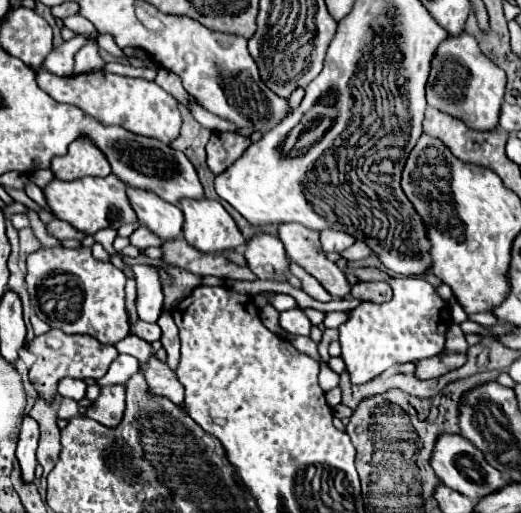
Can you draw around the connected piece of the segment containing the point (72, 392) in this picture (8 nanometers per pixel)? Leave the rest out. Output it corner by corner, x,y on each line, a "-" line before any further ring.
62,378
60,386
58,386
58,394
64,398
72,398
72,400
82,400
86,396
86,384
82,380
74,380
74,378

